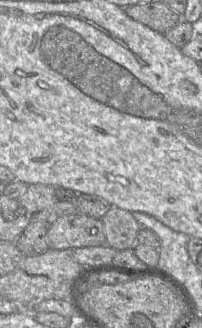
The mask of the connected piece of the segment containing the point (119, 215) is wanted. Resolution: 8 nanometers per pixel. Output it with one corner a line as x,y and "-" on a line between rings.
118,207
111,209
101,219
104,225
106,244
115,250
134,249
138,245
140,225
132,213

